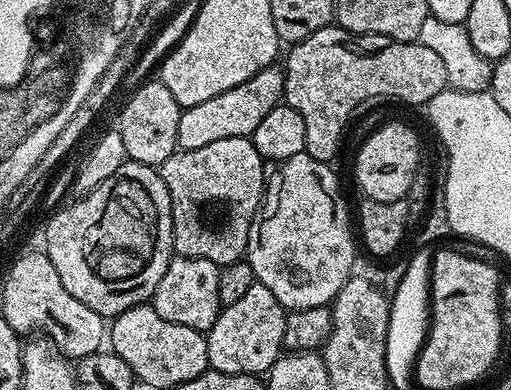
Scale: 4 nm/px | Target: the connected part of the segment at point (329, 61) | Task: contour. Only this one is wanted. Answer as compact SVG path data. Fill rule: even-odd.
M332 23L321 27L321 31L313 31L313 35L303 41L294 42L288 49L291 50L287 53L287 62L281 65L283 101L298 111L301 119L305 119L305 152L318 161L334 162L334 157L339 153L339 144L343 141L343 132L347 129L347 120L362 101L370 97L392 97L407 105L423 107L429 99L433 99L433 95L448 88L445 66L440 57L418 41L398 41L385 35L351 33Z

